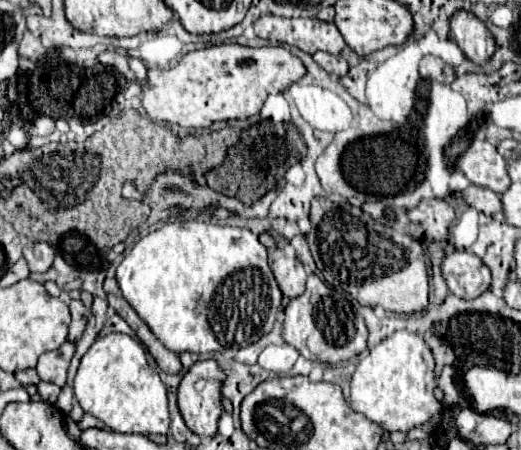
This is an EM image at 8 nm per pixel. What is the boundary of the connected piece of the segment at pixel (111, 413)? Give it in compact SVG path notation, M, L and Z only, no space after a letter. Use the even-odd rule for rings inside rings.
M107 334L97 338L73 380L73 392L81 408L99 418L107 428L119 434L169 434L167 388L157 370L147 362L145 350L127 334Z

